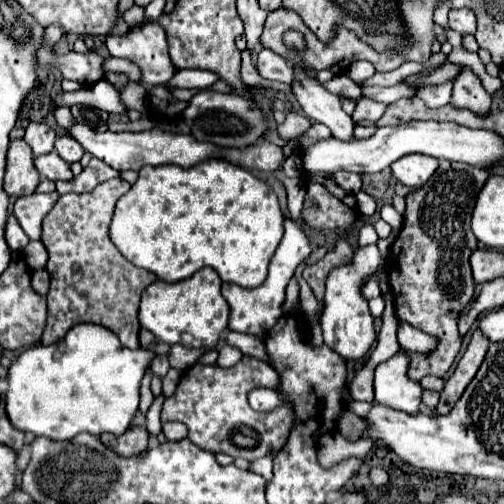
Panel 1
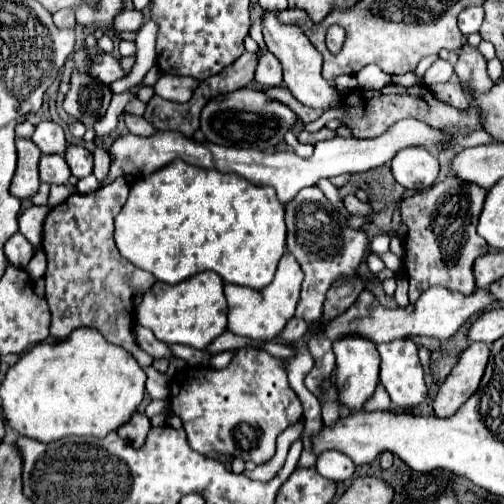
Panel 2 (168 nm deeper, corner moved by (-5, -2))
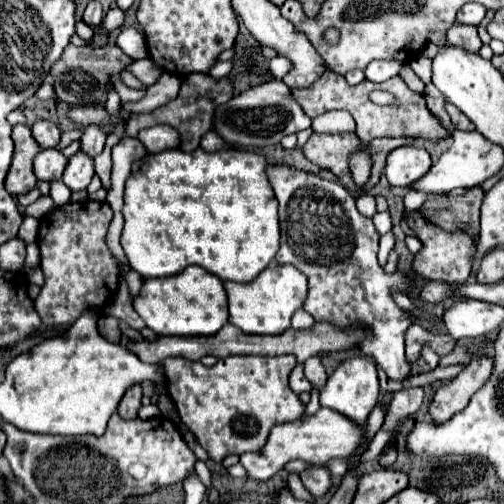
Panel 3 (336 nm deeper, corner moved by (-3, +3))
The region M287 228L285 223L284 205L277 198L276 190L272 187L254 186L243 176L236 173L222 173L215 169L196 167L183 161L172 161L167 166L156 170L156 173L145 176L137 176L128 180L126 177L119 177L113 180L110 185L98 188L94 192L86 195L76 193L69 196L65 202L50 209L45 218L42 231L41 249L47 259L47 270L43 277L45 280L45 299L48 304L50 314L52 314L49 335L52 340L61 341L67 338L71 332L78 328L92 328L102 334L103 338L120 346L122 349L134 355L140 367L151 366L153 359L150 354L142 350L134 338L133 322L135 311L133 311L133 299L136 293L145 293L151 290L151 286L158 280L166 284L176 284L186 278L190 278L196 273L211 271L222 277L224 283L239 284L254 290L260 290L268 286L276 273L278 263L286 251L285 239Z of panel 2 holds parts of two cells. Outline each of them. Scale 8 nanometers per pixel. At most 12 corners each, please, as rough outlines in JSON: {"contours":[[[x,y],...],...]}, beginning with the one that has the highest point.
{"contours":[[[172,161],[132,178],[114,240],[166,284],[254,290],[286,251],[272,187]],[[119,177],[50,209],[49,335],[92,328],[134,355],[133,299],[157,281],[120,255]]]}

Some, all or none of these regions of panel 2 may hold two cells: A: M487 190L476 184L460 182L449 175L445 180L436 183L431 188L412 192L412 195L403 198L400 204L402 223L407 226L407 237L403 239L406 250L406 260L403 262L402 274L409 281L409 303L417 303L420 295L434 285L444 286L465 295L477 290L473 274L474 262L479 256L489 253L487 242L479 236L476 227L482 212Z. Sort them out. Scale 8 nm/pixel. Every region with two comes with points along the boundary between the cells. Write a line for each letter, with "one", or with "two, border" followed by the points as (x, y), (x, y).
A: one

